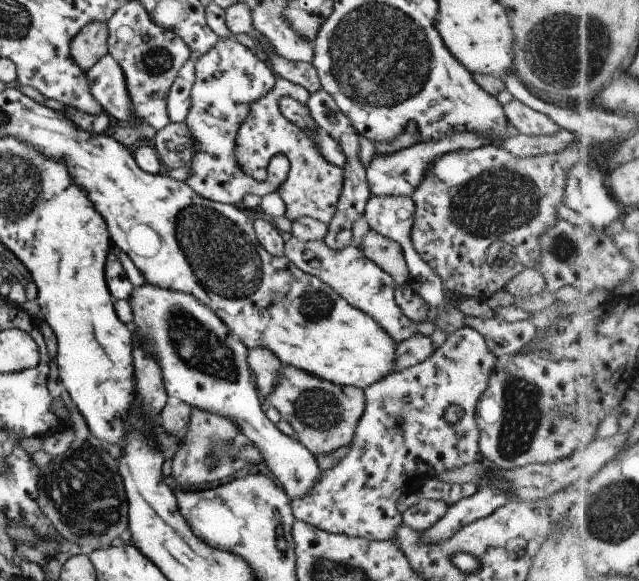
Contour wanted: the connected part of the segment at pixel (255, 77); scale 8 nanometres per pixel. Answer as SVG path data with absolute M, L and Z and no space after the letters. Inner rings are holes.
M219 37L217 43L194 63L195 79L189 94L190 106L183 123L191 134L195 151L189 160L188 176L185 183L203 199L215 203L228 203L230 206L240 204L241 200L249 194L264 195L276 192L277 188L284 182L289 171L289 162L282 155L274 156L274 159L267 166L268 176L263 180L253 179L247 175L235 161L233 153L235 136L238 125L249 111L249 104L254 100L262 98L275 83L277 77L268 66L268 63L260 56L254 55L243 45L235 40Z

